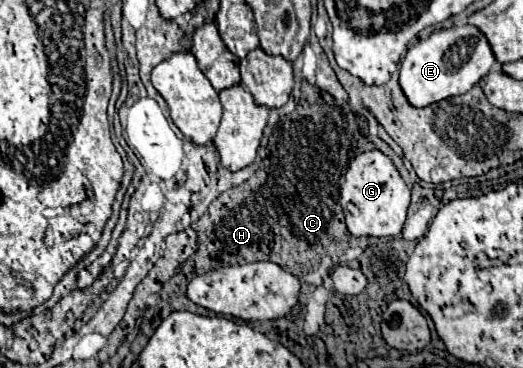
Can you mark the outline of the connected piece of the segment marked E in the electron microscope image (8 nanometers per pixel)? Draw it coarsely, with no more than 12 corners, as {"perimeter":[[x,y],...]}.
{"perimeter":[[471,24],[413,44],[399,84],[423,108],[465,94],[493,68]]}

